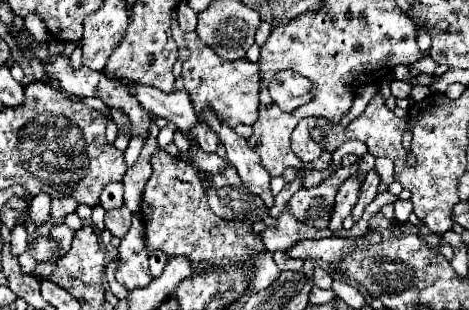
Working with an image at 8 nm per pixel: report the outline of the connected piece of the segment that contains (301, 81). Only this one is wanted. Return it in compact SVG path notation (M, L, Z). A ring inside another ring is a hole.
M278 72L270 82L270 86L272 86L272 100L286 112L296 110L298 106L314 98L312 82L296 72Z

